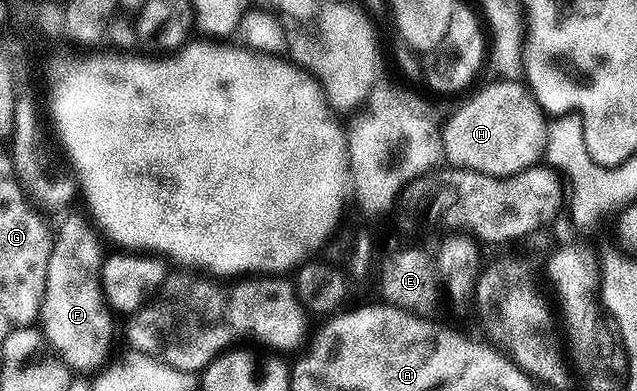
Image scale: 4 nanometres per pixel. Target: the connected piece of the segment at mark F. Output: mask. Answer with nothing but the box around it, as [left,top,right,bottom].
[38,215,115,373]

